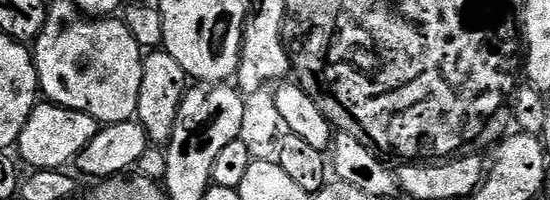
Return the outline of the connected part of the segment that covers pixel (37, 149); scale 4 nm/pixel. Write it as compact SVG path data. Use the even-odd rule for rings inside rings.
M39 102L32 109L28 121L24 121L24 129L20 129L20 137L16 144L17 158L27 163L27 168L35 171L57 171L73 164L77 155L96 137L100 130L97 119L88 113L80 113L76 109L61 107L58 103Z

